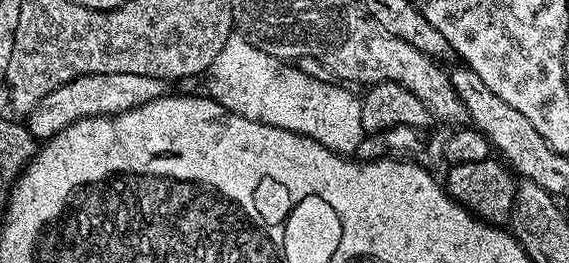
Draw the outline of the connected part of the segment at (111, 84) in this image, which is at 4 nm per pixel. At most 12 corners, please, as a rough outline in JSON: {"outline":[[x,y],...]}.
{"outline":[[81,75],[57,87],[27,129],[56,137],[74,121],[109,117],[164,96],[149,75]]}

